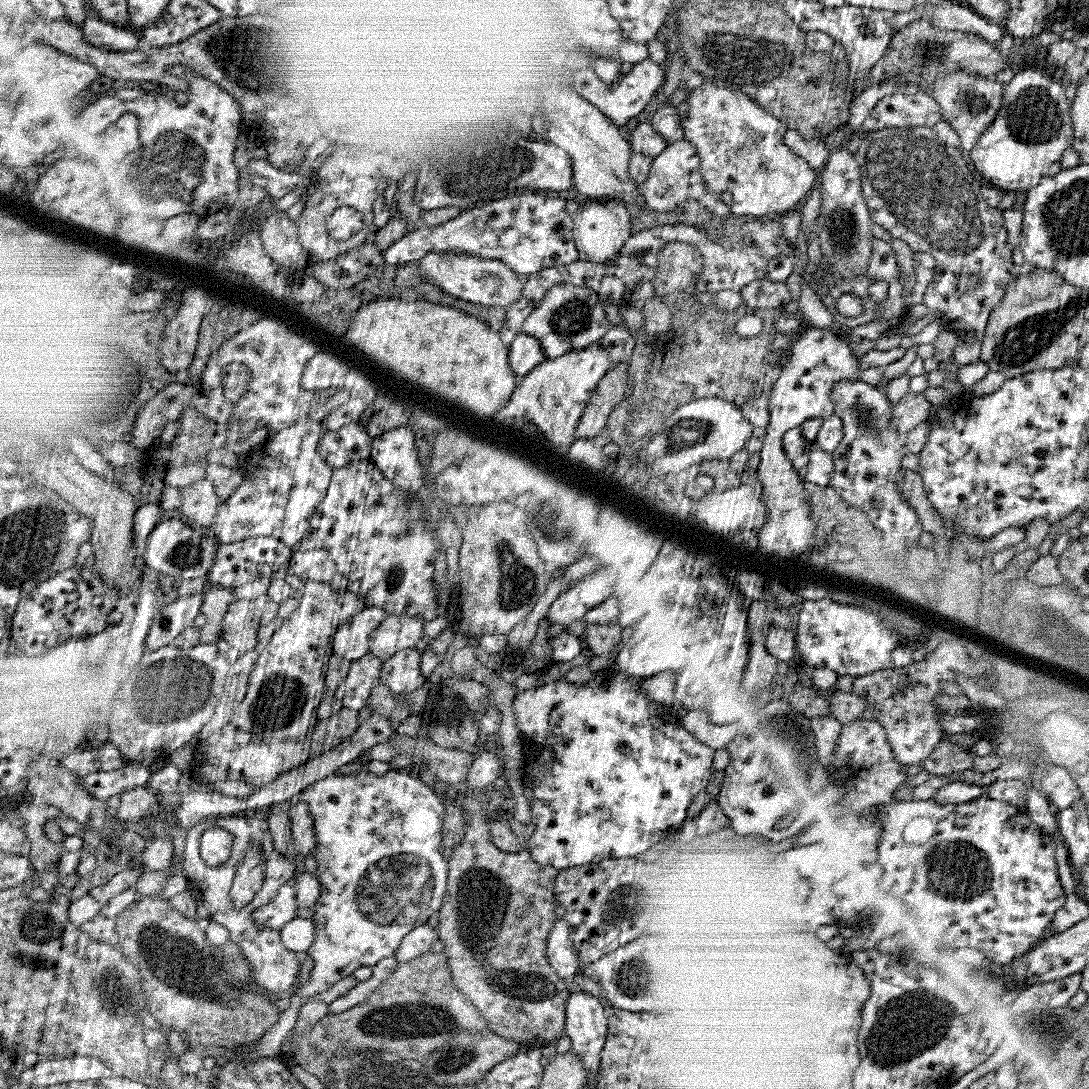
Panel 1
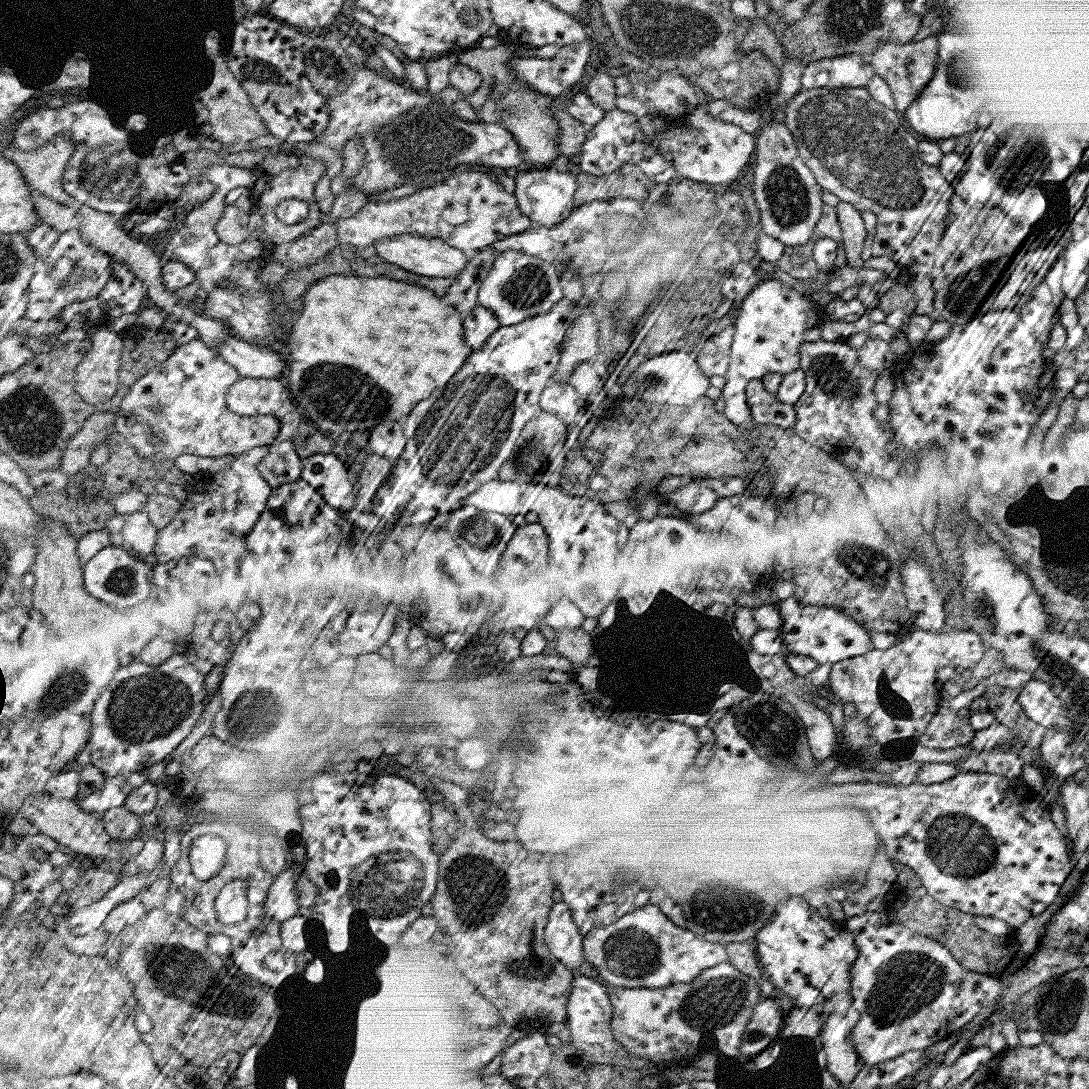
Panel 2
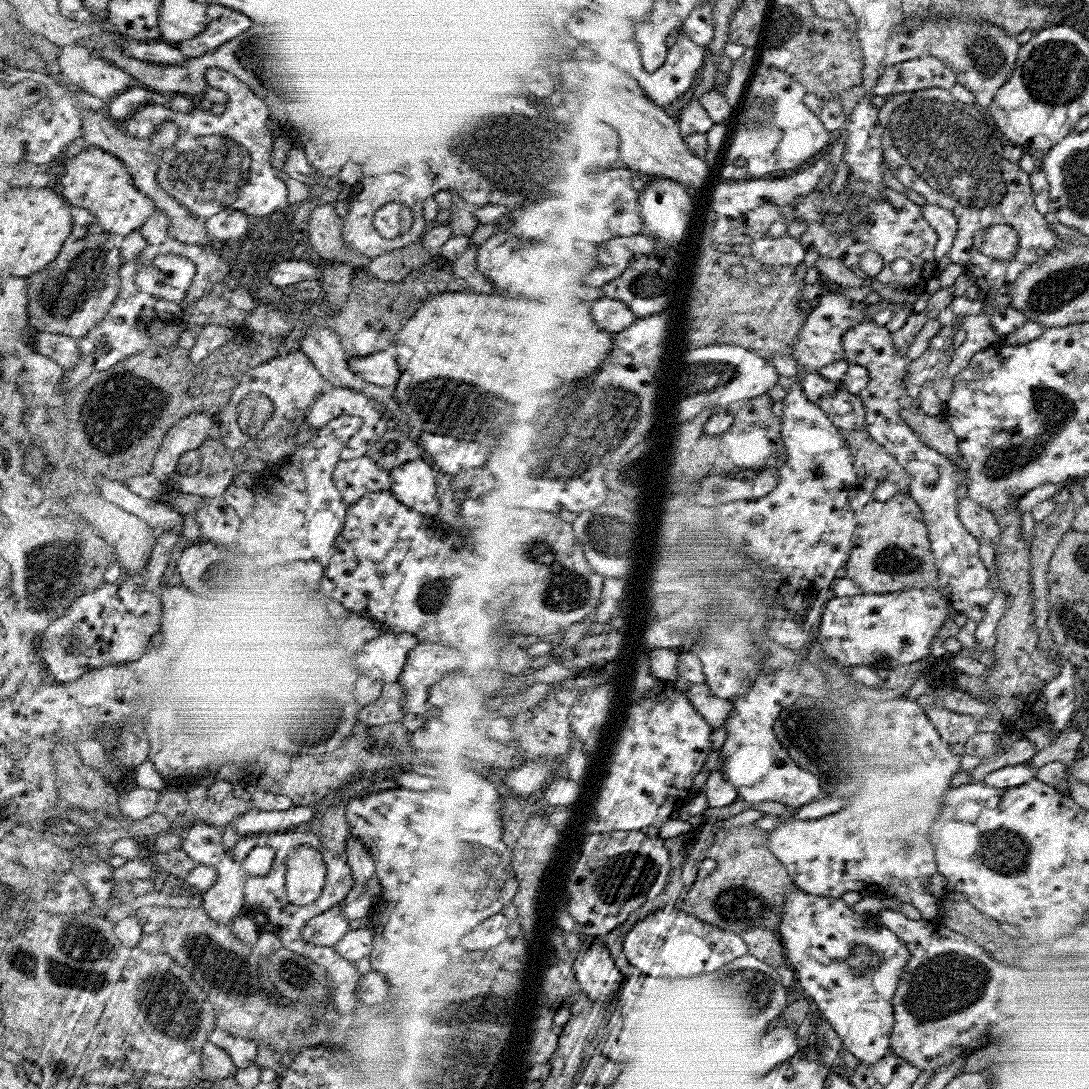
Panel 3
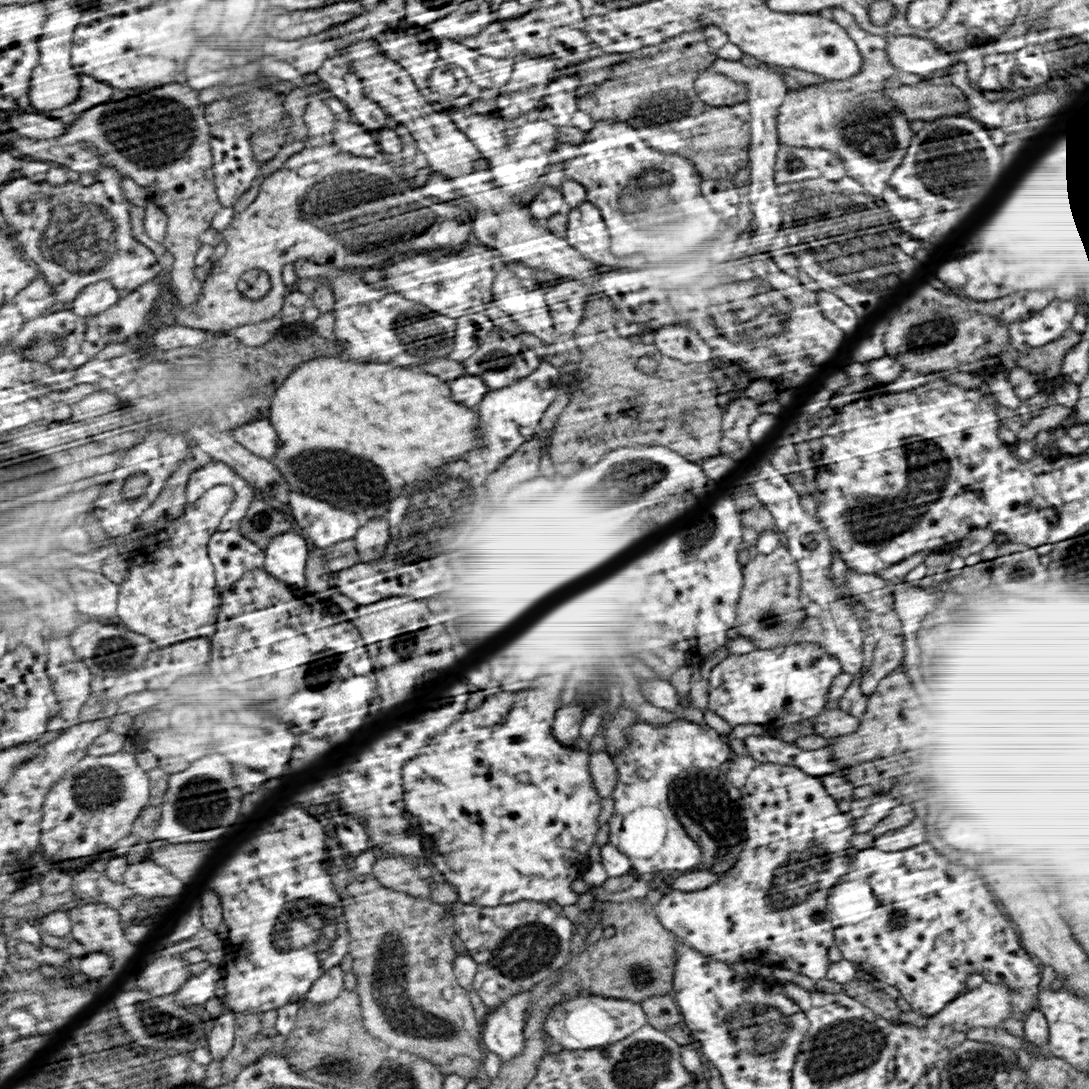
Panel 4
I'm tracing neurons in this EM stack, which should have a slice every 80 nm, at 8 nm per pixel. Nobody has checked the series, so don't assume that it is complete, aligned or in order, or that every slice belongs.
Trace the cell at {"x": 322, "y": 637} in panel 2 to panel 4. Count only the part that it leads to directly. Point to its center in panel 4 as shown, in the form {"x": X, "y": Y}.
{"x": 268, "y": 749}

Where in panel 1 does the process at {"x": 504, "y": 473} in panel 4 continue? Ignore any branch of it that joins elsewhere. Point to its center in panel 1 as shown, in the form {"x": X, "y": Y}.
{"x": 594, "y": 420}

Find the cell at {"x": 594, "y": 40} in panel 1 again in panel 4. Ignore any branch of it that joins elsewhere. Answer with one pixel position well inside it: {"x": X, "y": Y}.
{"x": 492, "y": 73}

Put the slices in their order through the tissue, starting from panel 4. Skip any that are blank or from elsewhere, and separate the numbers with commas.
4, 3, 1, 2

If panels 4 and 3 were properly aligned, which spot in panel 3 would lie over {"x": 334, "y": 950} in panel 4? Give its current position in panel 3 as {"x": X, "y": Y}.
{"x": 493, "y": 895}

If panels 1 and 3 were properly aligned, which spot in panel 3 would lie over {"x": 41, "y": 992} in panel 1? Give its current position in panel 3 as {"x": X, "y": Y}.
{"x": 95, "y": 1008}

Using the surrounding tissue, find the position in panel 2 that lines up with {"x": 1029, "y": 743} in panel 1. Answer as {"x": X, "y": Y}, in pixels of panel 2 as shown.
{"x": 1017, "y": 716}

